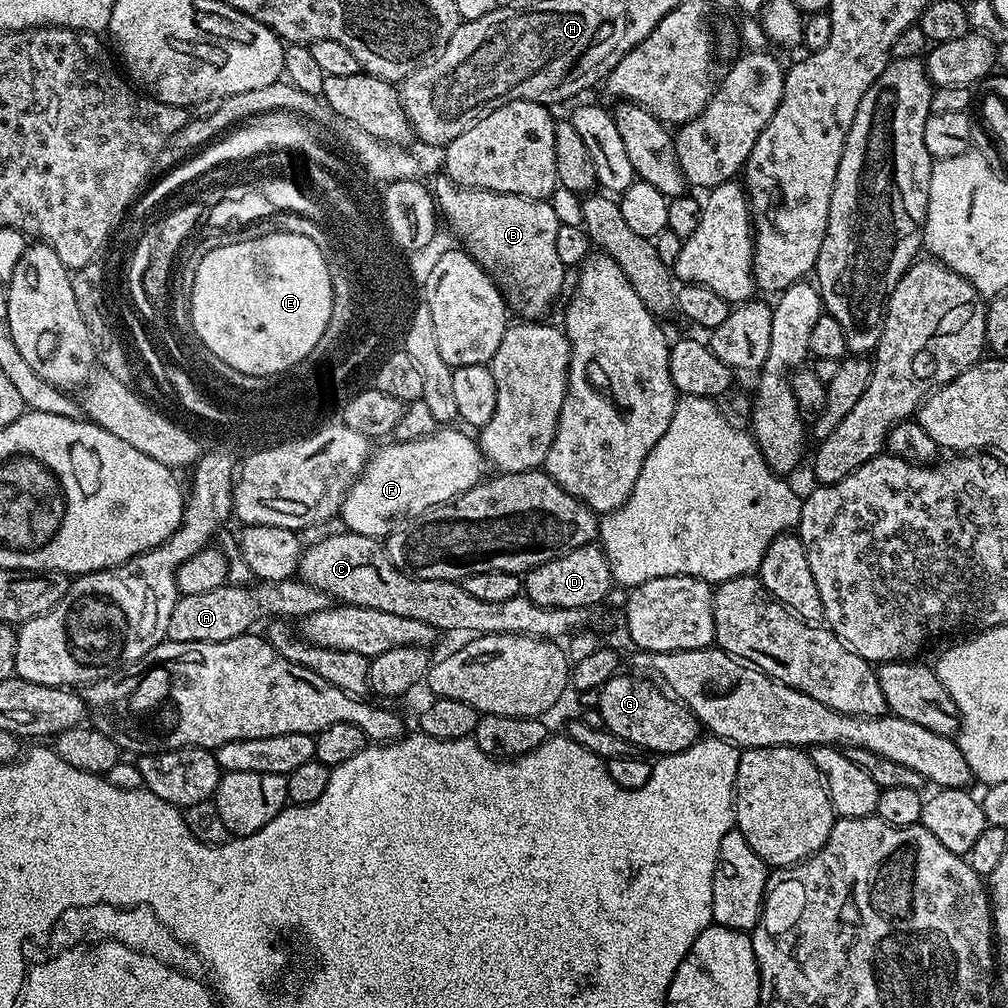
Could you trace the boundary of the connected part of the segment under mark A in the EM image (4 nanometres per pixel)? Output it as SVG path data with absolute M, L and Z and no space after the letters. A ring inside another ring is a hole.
M260 582L257 588L240 587L236 584L226 583L218 590L209 590L207 594L190 594L180 596L174 606L174 614L170 614L170 626L168 627L167 639L178 642L222 642L235 636L243 636L249 631L248 628L259 616L276 618L276 582Z

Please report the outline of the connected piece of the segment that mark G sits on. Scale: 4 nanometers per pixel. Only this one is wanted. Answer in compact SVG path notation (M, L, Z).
M636 674L631 675L612 676L600 688L599 710L607 731L618 734L618 738L628 741L629 745L636 747L637 744L640 748L649 748L655 754L681 752L701 739L702 725L689 708L669 698L663 691L655 692L647 679Z

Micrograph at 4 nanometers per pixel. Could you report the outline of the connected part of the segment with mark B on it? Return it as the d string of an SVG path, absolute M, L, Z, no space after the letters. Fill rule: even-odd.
M441 175L440 181L434 184L434 199L439 215L448 219L450 227L456 231L456 236L461 240L468 255L479 260L481 264L494 271L495 279L502 289L506 304L517 317L528 322L536 322L548 312L548 307L556 300L560 287L564 284L566 269L558 258L558 250L554 247L554 241L560 222L555 217L554 210L548 200L531 200L518 194L506 194L505 192L487 192L481 188L461 188L450 177Z

